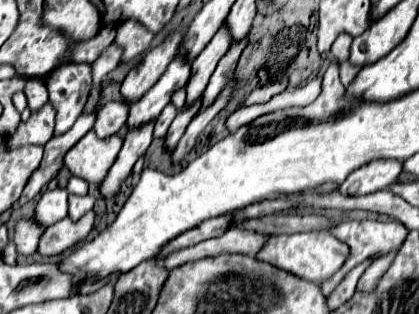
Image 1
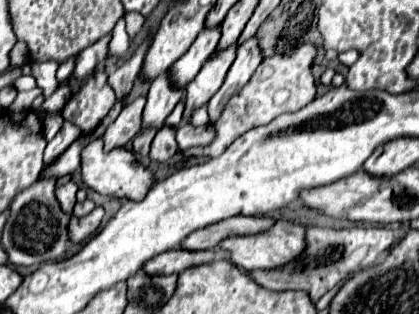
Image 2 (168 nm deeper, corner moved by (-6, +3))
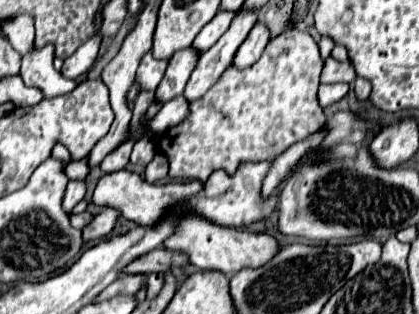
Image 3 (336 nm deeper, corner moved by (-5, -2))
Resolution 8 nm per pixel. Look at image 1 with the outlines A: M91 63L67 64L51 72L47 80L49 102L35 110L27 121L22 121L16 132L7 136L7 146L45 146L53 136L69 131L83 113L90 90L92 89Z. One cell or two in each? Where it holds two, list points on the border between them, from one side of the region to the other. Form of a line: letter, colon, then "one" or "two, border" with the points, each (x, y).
A: two, border (50, 101), (55, 111), (53, 135)

